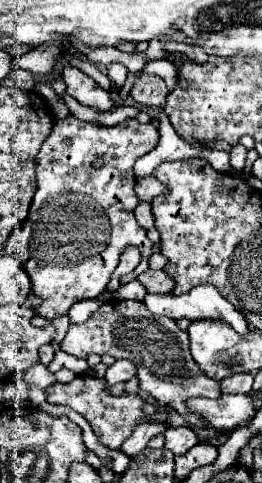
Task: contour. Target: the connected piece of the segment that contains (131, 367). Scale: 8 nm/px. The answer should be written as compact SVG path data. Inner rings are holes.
M120 359L120 361L114 361L108 371L106 371L106 381L110 385L116 385L116 383L126 383L130 381L132 377L136 375L136 365L132 361L126 361L126 359Z

